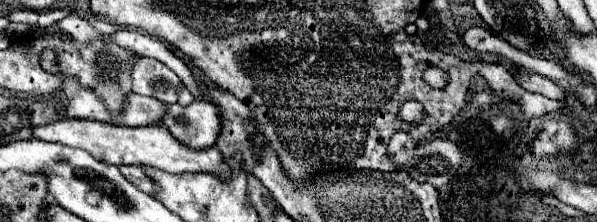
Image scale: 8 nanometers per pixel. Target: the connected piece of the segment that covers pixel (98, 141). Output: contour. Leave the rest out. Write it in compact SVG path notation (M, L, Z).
M61 119L57 123L35 127L32 135L43 141L55 141L69 147L85 149L93 153L99 161L109 161L109 165L149 165L155 169L163 169L169 173L185 173L185 171L201 171L213 173L221 179L229 177L229 167L223 163L221 153L211 147L207 151L193 151L181 145L171 137L171 133L163 125L145 125L145 127L125 127L125 125L111 125L101 121L79 121L79 119Z

